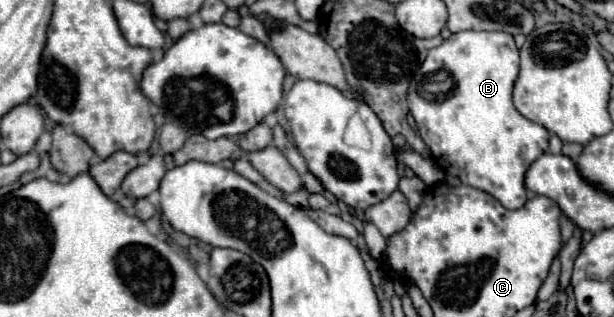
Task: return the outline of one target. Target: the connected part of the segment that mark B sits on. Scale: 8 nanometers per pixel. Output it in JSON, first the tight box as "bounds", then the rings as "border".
{"bounds":[407,30,549,210],"border":[[[465,30],[451,34],[451,38],[447,38],[439,48],[433,48],[427,54],[419,68],[419,76],[413,78],[413,90],[407,94],[409,110],[419,126],[419,136],[429,146],[437,166],[447,174],[457,176],[463,184],[495,196],[511,210],[521,208],[527,202],[527,188],[523,182],[525,172],[549,148],[549,132],[521,116],[513,106],[511,94],[517,76],[519,50],[513,36],[507,36],[507,32]]]}

